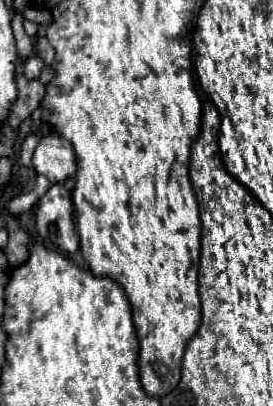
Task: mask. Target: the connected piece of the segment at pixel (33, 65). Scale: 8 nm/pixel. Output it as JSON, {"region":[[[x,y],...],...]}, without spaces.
{"region":[[[34,54],[34,56],[30,56],[30,58],[26,60],[26,66],[24,66],[24,76],[26,76],[28,80],[34,80],[34,78],[38,78],[38,76],[40,76],[42,68],[44,68],[42,58],[40,58],[38,54]]]}

